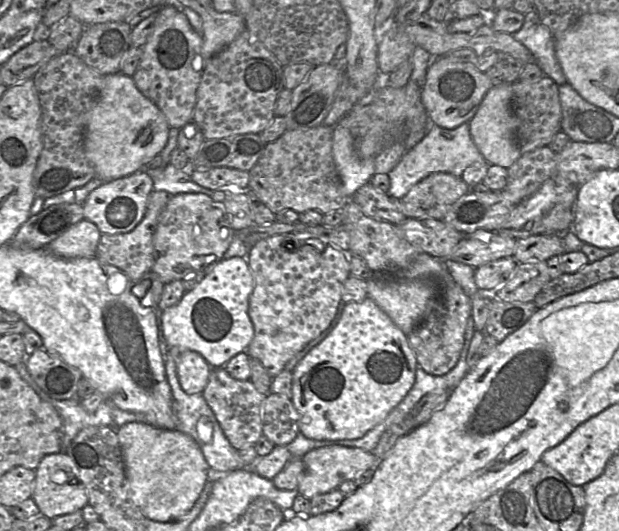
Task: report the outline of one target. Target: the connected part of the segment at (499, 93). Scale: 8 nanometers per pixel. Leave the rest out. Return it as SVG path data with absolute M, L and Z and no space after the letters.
M513 83L493 86L483 98L474 117L469 121L471 137L489 165L508 169L521 156L516 140L516 119L512 112Z

